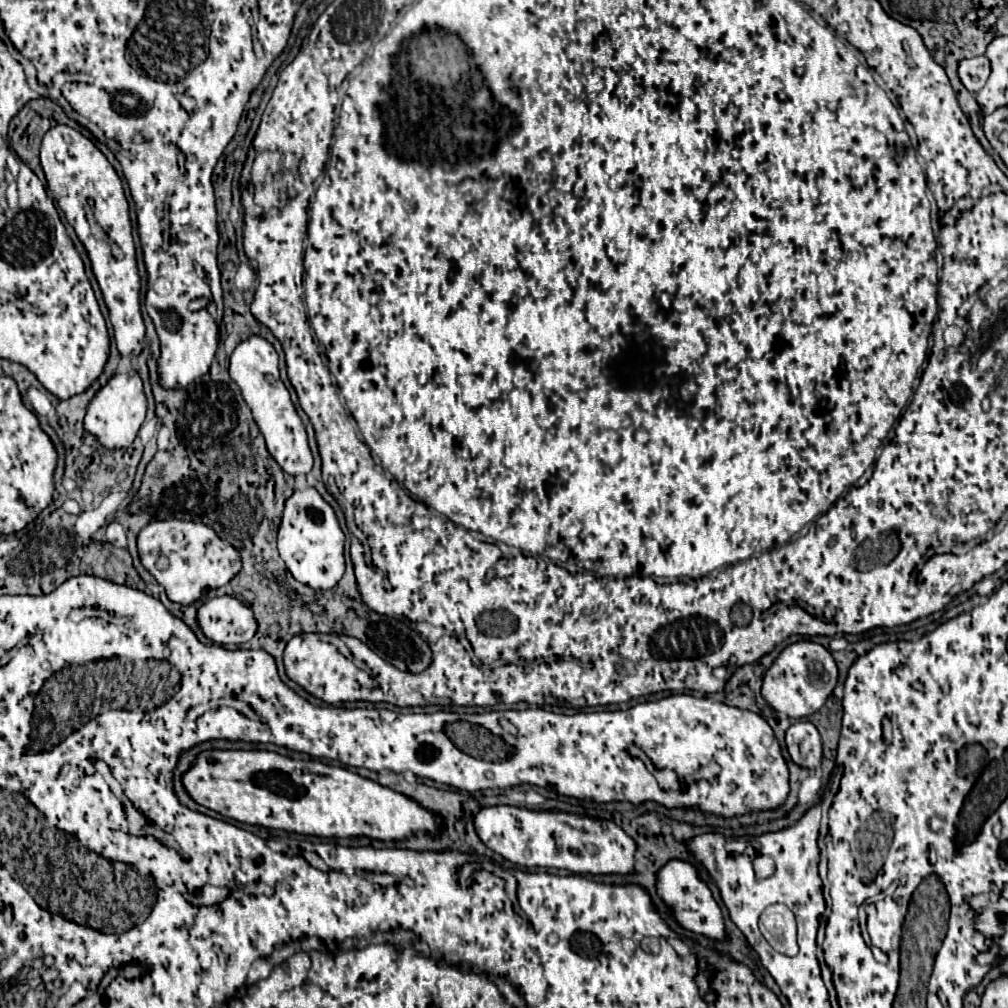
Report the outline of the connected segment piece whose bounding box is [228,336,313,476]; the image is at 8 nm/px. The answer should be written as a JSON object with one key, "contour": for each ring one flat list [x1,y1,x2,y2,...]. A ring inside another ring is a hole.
{"contour":[[261,336,247,338,230,356,228,372,231,380,239,386,243,400,251,408,253,420,259,426,261,434,265,436,265,444,273,460,289,476,307,474,313,466,313,456,307,444,307,432,299,414,295,412,287,388,279,378,279,356,275,348]]}

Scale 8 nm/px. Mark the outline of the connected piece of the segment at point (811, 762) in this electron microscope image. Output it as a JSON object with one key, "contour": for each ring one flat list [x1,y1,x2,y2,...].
{"contour":[[795,722,787,730,787,750,795,764,817,768,821,762,821,736,811,722]]}

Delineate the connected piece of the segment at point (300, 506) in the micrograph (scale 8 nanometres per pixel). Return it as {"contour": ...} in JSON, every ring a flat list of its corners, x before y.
{"contour":[[315,488,295,490,285,502,277,534,279,554,285,560,287,570,293,574,293,578,315,590,333,588,345,572,343,546,345,534,339,528,333,508,321,498,321,494]]}

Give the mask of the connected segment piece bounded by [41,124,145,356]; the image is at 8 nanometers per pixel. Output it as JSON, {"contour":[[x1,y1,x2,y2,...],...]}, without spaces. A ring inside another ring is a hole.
{"contour":[[69,126,51,128,41,142,41,166,47,178,47,186,57,196,59,208,65,212,67,222,77,232,77,238,87,250,91,260,91,270,101,288,105,306,109,308,109,320,113,324,115,346,121,356,133,356,135,350,141,352,141,340,145,336,145,324,141,318,139,304,139,274,135,262,135,246,131,236,131,220,129,220,129,204,123,192,123,184,107,162,105,154,81,132],[93,198,93,218,101,226,105,240,97,240,93,232,89,232,87,220,87,204]]}

